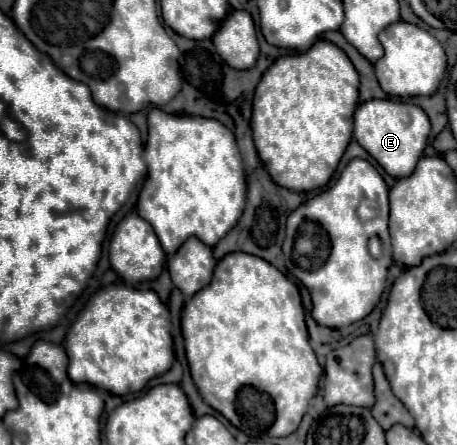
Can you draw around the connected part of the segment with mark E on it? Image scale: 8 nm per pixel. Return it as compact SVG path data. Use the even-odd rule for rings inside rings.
M369 99L361 103L355 111L353 137L355 141L391 175L405 177L413 173L417 159L423 155L427 137L431 131L429 117L425 111L411 103L391 101L391 99Z

